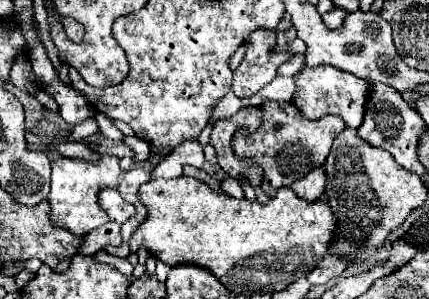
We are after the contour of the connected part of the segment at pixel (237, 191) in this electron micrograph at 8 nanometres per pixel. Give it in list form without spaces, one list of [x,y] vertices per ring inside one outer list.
[[[226,175],[226,179],[220,179],[218,183],[220,183],[220,189],[222,189],[222,191],[226,191],[228,195],[244,197],[244,191],[242,191],[242,187],[240,187],[240,181],[238,181],[238,179],[232,179],[232,177],[228,177],[228,175]]]

